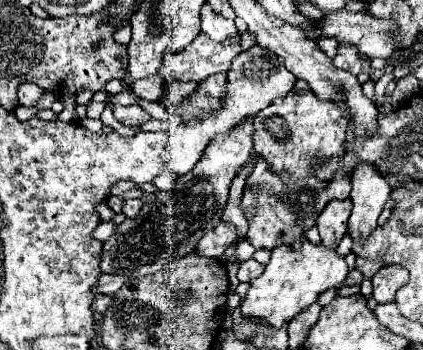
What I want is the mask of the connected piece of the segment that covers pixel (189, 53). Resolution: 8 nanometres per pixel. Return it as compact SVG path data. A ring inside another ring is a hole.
M201 33L185 51L169 53L159 75L167 83L179 79L181 81L193 79L195 83L199 83L213 73L227 71L233 57L237 57L239 53L241 53L239 37L233 37L225 43L215 43L209 37L205 37L205 33Z

